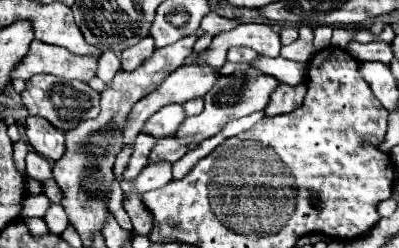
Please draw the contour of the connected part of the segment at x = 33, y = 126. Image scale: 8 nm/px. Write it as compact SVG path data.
M27 116L27 142L33 146L35 152L45 156L47 160L59 160L65 152L65 138L63 132L51 122L43 120L41 116Z

